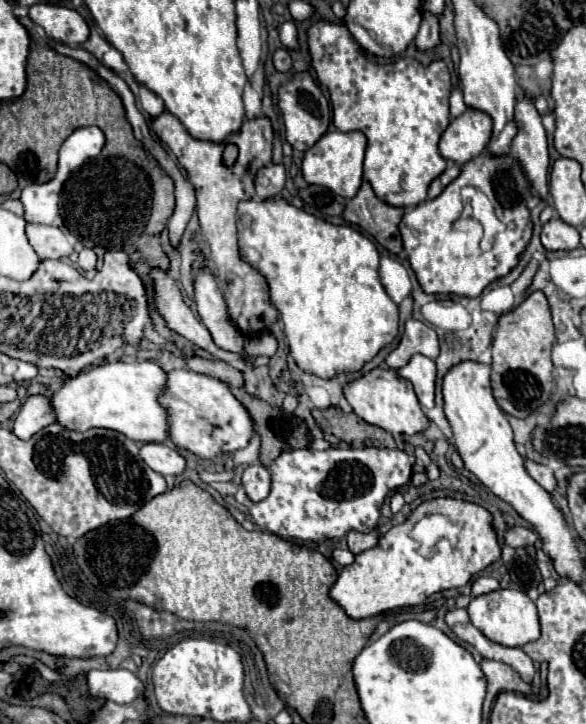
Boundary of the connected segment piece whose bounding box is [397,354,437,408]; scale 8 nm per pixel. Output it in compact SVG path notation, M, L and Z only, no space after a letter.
M415 354L411 356L411 360L397 370L399 376L407 378L413 388L415 388L415 394L421 402L423 408L433 408L433 398L435 398L435 376L437 376L437 370L435 370L435 362L421 356L421 354Z

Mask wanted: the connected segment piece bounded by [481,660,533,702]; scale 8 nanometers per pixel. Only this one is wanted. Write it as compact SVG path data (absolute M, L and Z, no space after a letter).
M483 660L481 670L487 678L487 702L493 700L501 692L519 692L531 694L531 684L521 680L521 676L507 664L497 660Z

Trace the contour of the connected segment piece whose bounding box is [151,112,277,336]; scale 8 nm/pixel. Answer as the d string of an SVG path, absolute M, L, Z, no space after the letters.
M163 112L161 116L155 116L151 128L159 136L159 140L165 142L169 150L177 156L181 166L187 170L189 182L195 186L199 224L203 230L203 238L209 244L211 262L217 268L217 276L227 298L227 310L231 320L245 336L269 330L269 324L275 322L277 318L277 310L269 300L269 284L265 276L249 262L245 262L239 254L235 210L241 200L249 200L253 196L255 172L271 162L271 148L273 148L271 120L267 116L245 118L241 130L231 134L231 142L239 144L239 156L233 166L223 164L223 142L215 144L215 142L193 138L171 112Z

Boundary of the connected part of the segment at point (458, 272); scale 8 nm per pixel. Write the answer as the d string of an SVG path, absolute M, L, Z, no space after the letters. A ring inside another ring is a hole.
M483 152L465 162L461 166L461 174L449 186L445 186L445 190L437 198L409 208L405 212L405 220L401 220L399 224L399 230L403 238L403 248L409 256L409 264L421 288L427 294L457 294L477 298L491 282L507 276L519 264L519 258L531 240L533 220L527 208L531 194L533 192L523 172L523 166L513 154L491 156ZM467 184L479 186L479 190L489 196L495 206L497 218L507 226L503 234L495 236L491 250L481 250L479 242L453 242L451 230L463 210L461 188Z

